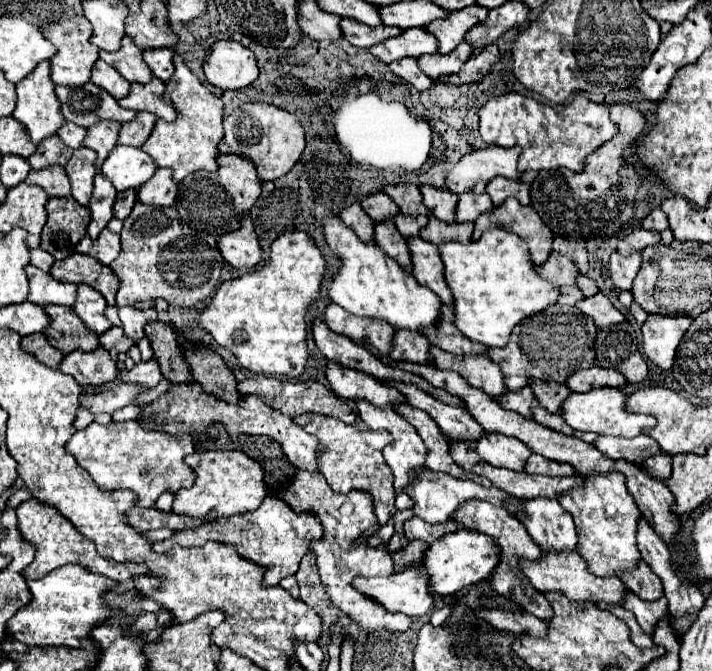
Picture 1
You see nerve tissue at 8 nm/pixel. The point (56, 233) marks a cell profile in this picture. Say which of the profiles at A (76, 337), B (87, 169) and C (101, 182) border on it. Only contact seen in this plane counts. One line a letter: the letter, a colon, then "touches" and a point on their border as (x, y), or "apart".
A: apart
B: touches (77, 201)
C: touches (89, 219)

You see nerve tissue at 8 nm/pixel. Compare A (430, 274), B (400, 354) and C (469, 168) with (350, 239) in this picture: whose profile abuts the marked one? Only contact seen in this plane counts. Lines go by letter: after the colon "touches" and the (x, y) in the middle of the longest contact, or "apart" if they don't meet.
A: touches (426, 287)
B: touches (409, 330)
C: apart

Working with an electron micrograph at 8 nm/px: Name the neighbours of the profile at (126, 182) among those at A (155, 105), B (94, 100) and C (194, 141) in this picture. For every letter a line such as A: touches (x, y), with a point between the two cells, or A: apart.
A: apart
B: apart
C: touches (150, 157)

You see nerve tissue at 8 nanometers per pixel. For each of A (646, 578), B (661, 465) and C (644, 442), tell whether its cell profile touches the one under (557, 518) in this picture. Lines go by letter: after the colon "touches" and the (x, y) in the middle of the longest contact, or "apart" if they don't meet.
A: apart
B: apart
C: apart

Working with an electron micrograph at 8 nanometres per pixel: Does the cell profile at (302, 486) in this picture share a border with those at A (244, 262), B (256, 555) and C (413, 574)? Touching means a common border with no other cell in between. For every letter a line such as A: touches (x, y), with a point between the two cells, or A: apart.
A: apart
B: touches (302, 513)
C: touches (371, 598)

